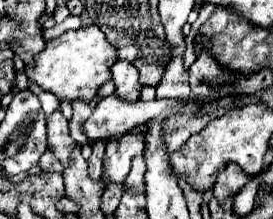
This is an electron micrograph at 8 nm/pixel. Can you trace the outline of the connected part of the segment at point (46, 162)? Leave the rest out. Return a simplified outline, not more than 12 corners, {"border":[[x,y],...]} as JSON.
{"border":[[47,150],[39,168],[43,172],[63,172],[63,164]]}

